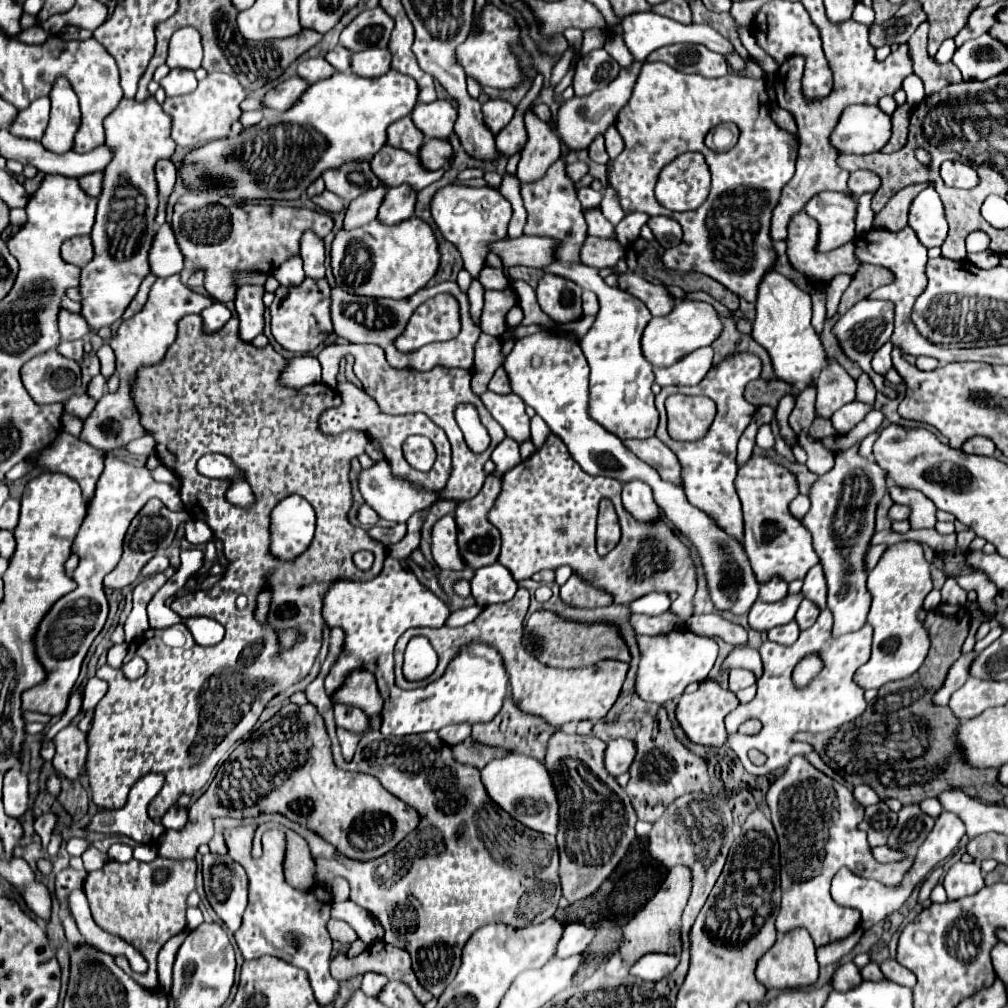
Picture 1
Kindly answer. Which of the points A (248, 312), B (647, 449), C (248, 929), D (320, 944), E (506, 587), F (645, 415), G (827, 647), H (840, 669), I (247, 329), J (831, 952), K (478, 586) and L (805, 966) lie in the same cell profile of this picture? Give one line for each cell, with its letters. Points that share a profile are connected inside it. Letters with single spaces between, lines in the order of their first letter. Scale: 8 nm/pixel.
A I
B
C D
E K
F
G H
J
L

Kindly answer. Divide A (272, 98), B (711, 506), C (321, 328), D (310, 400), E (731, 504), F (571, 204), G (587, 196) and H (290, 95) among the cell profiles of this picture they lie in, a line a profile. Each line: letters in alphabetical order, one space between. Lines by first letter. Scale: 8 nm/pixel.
A H
B E
C
D
F
G

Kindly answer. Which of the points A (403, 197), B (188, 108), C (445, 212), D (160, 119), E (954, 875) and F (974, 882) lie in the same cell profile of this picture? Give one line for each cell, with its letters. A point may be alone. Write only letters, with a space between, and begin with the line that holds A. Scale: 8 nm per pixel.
A
B
C
D
E F

